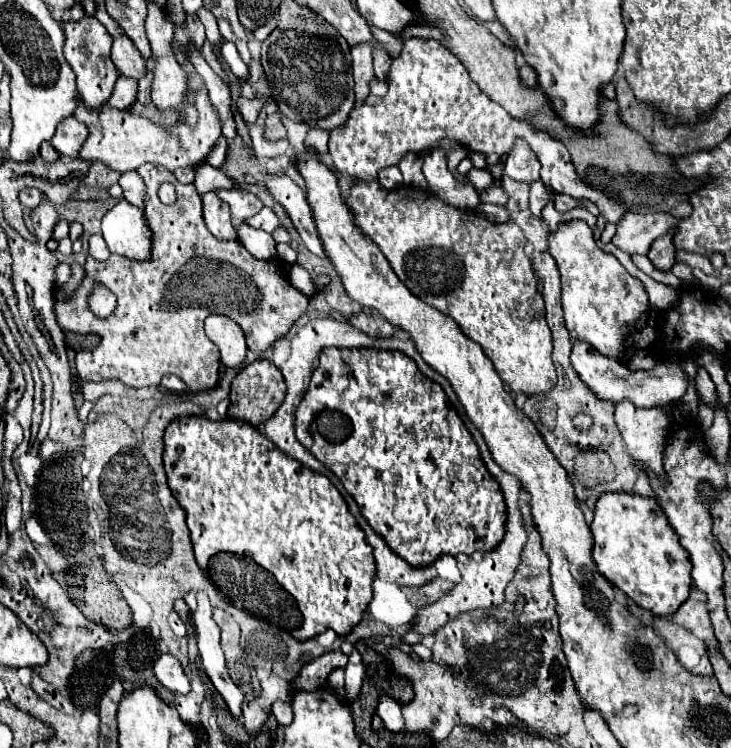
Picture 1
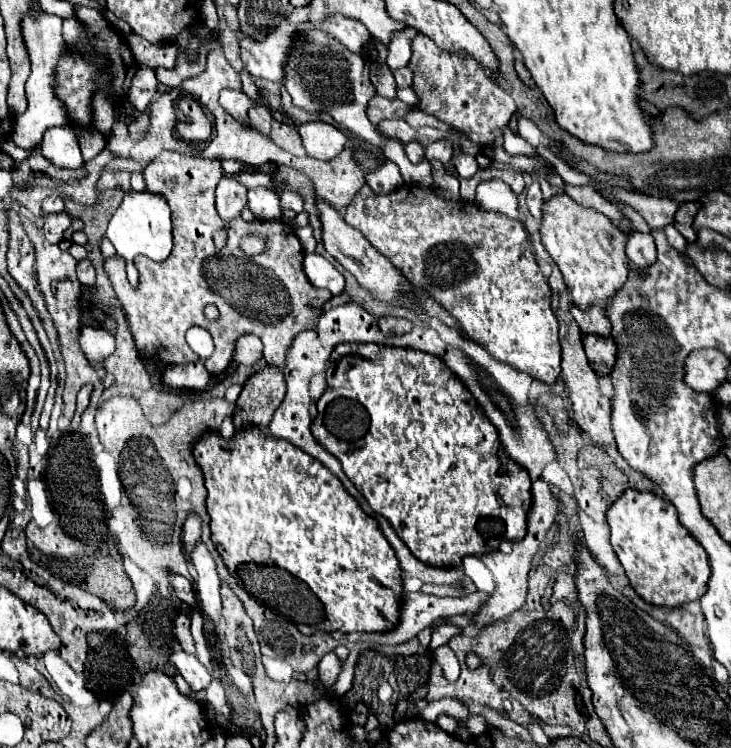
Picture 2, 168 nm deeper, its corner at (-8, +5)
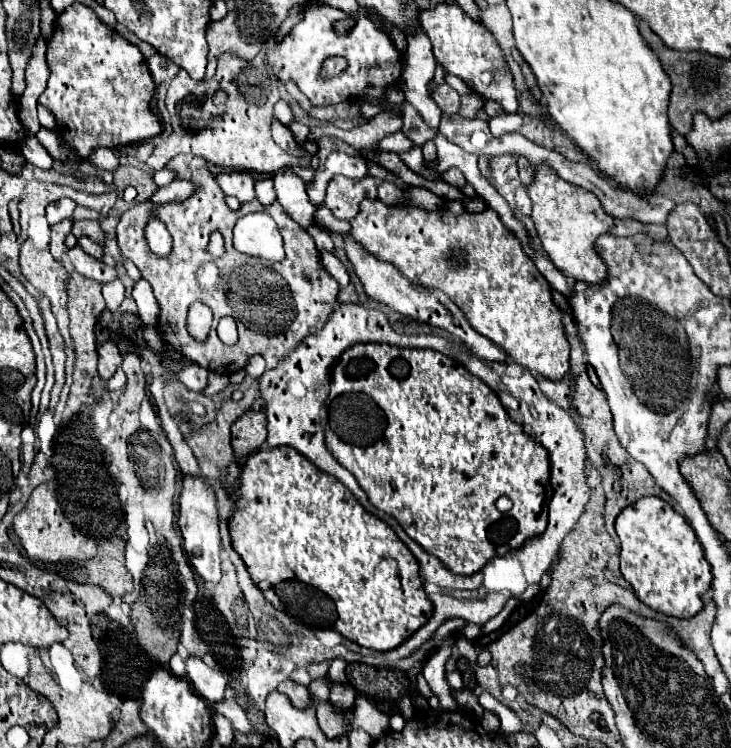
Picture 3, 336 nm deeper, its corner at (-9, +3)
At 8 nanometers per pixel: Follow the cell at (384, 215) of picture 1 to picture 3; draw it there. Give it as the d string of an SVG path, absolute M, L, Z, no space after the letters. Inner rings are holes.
M365 200L361 202L357 218L351 220L351 236L377 258L397 266L407 280L445 292L461 308L469 324L493 344L501 346L501 350L505 350L519 366L533 370L547 380L561 380L569 370L569 342L561 322L563 314L553 306L549 282L545 282L537 266L533 266L533 260L525 254L521 242L517 242L517 236L503 226L495 210L453 214L447 208L431 212L409 202L389 206L381 200Z

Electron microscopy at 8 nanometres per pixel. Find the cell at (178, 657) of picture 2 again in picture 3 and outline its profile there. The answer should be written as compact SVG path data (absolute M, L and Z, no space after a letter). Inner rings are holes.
M189 656L185 664L187 664L187 678L193 684L195 692L207 702L219 702L223 698L223 688L227 684L223 674L203 664L203 660L197 656Z

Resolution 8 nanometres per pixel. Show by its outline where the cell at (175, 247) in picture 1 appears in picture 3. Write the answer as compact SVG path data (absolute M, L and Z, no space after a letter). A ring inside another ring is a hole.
M179 154L179 156L175 156L175 158L171 158L169 162L167 162L167 166L165 166L167 170L171 170L171 172L175 172L175 178L183 178L183 180L189 180L189 182L193 182L197 188L195 188L195 194L191 194L187 200L181 200L181 202L169 202L169 204L165 204L163 208L159 208L157 210L157 216L167 224L167 228L169 228L169 232L171 232L171 236L173 236L173 250L171 250L171 254L169 256L165 256L165 258L159 258L159 256L155 256L149 248L147 248L147 242L145 242L145 236L143 236L143 228L145 228L145 224L147 224L147 216L149 216L149 202L145 202L145 204L139 204L137 208L131 208L131 210L127 210L123 216L121 216L121 220L119 220L119 224L117 224L117 240L119 240L119 248L121 248L121 254L125 256L125 258L129 258L137 268L139 268L139 272L141 272L141 276L151 284L151 288L153 288L153 294L155 294L155 298L157 298L157 302L159 302L159 308L161 308L161 312L159 312L159 326L163 328L163 332L167 330L169 332L169 328L171 328L171 344L173 344L173 348L181 354L181 356L185 356L185 358L189 358L191 362L195 362L195 364L199 364L199 366L203 366L203 368L207 368L207 370L211 370L211 372L227 372L231 366L235 366L235 372L237 370L241 370L241 368L245 368L245 364L247 364L247 358L251 356L251 354L261 354L261 356L265 356L265 360L267 360L267 366L269 368L275 368L279 362L281 362L281 358L285 358L305 336L309 336L309 334L317 334L317 332L321 332L323 330L323 326L325 326L325 322L327 322L327 318L329 318L329 314L331 314L331 310L333 310L333 306L335 306L335 300L337 300L337 292L339 292L339 284L329 276L329 274L325 274L325 270L321 270L321 262L319 262L319 252L317 252L317 248L315 248L315 242L313 242L313 238L305 232L305 228L301 228L297 222L293 222L287 214L285 214L285 210L283 210L283 206L281 204L271 204L271 206L261 206L257 200L253 200L253 202L247 202L247 204L243 204L241 206L241 210L239 212L233 212L229 206L227 206L227 202L225 202L225 194L223 194L223 190L217 186L217 180L215 180L215 176L209 172L209 168L207 168L207 162L203 160L203 158L199 158L199 156L193 156L193 154ZM259 210L265 210L275 222L277 222L277 226L279 226L279 232L281 232L281 236L283 236L283 242L285 242L285 258L281 260L281 262L269 262L269 260L259 260L259 258L247 258L245 254L239 254L235 248L233 248L233 242L231 242L231 236L233 236L233 226L235 226L235 222L241 218L241 216L245 216L245 214L249 214L249 212L259 212ZM213 230L219 230L221 234L223 234L223 238L225 238L225 254L221 256L221 258L213 258L209 252L207 252L207 244L209 244L209 234L213 232ZM191 302L203 302L203 304L207 304L211 310L213 310L213 316L215 316L215 324L213 324L213 328L211 328L211 332L209 332L209 336L207 336L207 340L195 340L191 334L189 334L189 330L187 330L187 310L189 310L189 306L191 306ZM223 316L231 316L231 318L235 318L235 322L237 322L237 330L239 330L239 342L235 344L235 346L227 346L227 344L223 344L219 338L217 338L217 332L215 332L215 326L217 326L217 322L219 322L219 318L223 318Z

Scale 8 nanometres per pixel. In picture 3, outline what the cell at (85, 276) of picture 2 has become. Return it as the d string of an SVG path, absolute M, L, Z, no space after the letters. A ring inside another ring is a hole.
M113 280L113 282L109 282L109 284L103 284L103 298L105 298L107 308L109 308L111 312L115 312L115 310L121 306L123 298L125 298L125 294L123 294L123 284L121 284L119 280Z

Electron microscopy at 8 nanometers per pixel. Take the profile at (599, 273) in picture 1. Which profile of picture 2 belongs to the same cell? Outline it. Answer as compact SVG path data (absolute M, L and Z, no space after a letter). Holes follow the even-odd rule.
M568 194L552 196L542 204L540 236L546 252L564 274L572 302L580 308L588 308L598 300L608 300L628 278L630 260L624 252L626 236L604 214L580 206Z

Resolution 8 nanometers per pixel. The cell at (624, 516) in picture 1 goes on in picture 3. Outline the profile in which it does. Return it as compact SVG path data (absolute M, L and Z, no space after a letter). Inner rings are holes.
M657 496L641 498L633 506L627 506L615 520L615 530L621 540L621 574L633 586L635 594L649 608L677 618L693 618L703 608L703 594L711 586L711 566L705 560L701 542L687 520L677 514L667 502Z

